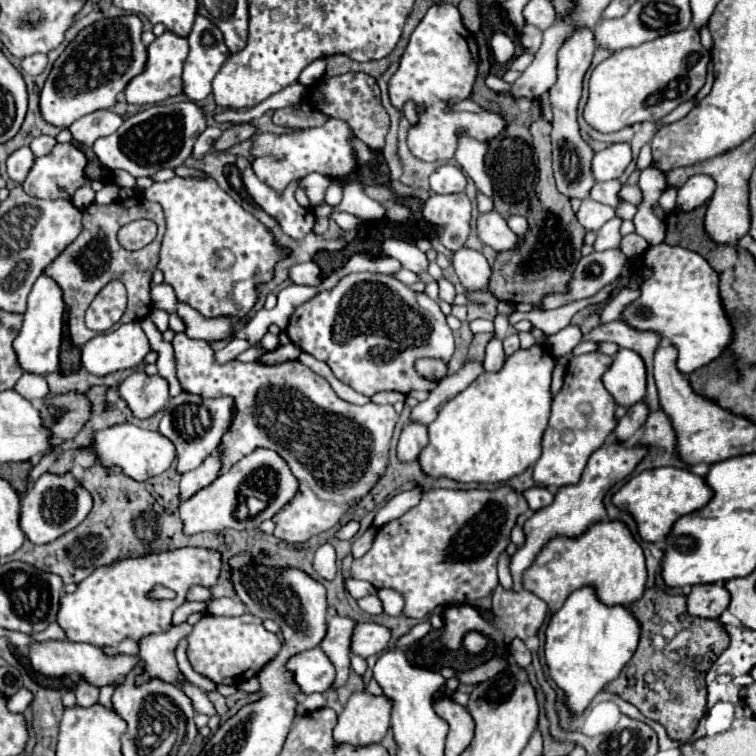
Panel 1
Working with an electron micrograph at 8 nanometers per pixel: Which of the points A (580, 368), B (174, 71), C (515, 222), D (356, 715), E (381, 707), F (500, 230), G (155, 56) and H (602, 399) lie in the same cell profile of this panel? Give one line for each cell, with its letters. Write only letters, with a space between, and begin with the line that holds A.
A H
B G
C
D E
F

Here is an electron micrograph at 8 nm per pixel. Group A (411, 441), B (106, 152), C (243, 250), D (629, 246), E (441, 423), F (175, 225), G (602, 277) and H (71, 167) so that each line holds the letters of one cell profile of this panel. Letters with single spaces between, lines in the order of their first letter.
A
B
C F
D
E
G
H

